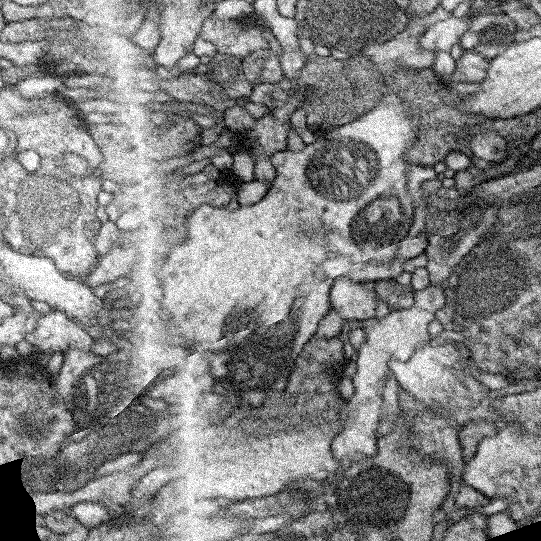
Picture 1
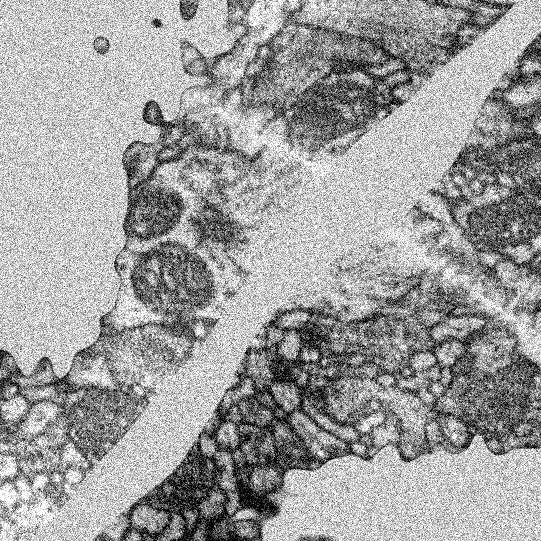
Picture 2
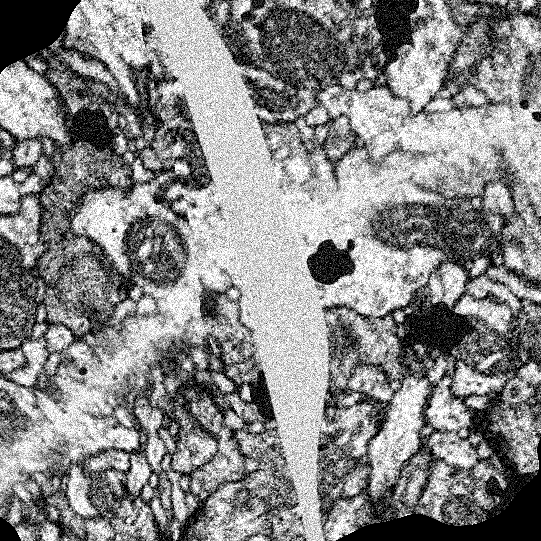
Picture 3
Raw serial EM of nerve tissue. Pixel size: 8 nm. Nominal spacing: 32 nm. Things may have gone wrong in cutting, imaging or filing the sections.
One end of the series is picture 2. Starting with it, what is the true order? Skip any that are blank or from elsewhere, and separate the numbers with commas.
2, 1, 3

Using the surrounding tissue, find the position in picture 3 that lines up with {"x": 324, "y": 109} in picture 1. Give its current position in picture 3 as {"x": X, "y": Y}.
{"x": 100, "y": 288}

